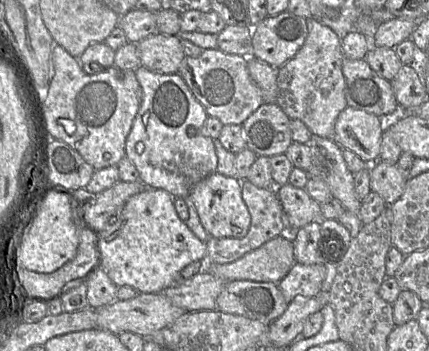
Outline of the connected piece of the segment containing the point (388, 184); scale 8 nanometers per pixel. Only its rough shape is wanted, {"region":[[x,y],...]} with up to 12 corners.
{"region":[[396,164],[370,166],[371,191],[387,205],[404,193],[409,175]]}

